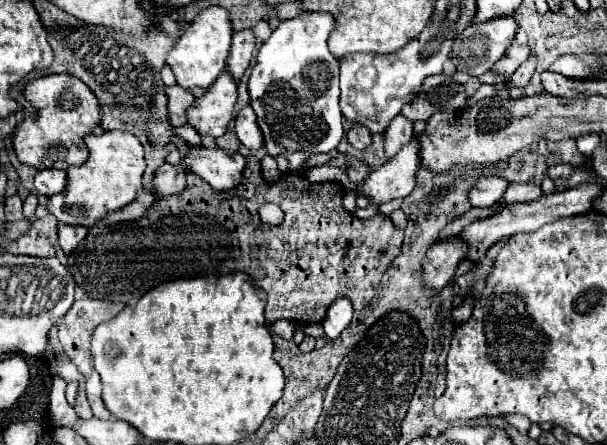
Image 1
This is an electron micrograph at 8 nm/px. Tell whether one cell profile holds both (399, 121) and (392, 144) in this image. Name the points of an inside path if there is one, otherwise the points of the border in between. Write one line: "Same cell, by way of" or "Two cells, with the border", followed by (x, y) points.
Same cell, by way of (395, 134)

